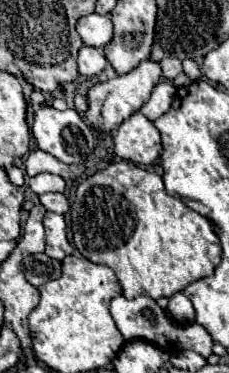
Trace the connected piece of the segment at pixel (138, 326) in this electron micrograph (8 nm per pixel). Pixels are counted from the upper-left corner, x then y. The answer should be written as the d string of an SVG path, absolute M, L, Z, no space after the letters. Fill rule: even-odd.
M140 295L140 297L134 297L134 299L126 299L126 297L116 297L112 299L110 303L110 313L112 313L112 319L116 323L116 327L120 329L122 337L126 341L130 339L144 339L144 341L152 341L156 347L168 351L168 353L176 353L176 351L184 351L184 349L192 349L196 353L200 353L202 357L210 357L212 355L212 337L208 335L208 331L198 325L198 323L190 323L190 325L176 325L164 309L160 309L156 305L156 301L148 295Z

